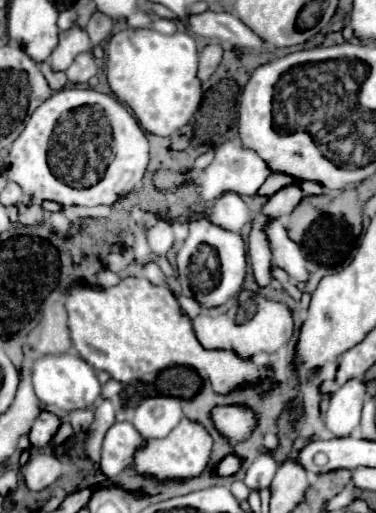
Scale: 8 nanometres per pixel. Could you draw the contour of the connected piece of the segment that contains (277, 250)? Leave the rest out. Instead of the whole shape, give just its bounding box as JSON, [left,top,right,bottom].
[264,219,308,281]

